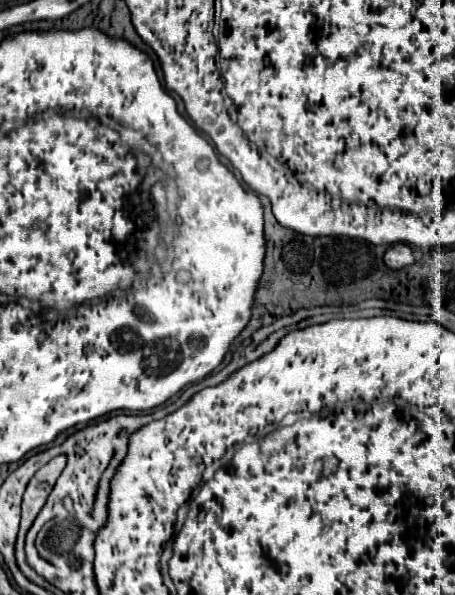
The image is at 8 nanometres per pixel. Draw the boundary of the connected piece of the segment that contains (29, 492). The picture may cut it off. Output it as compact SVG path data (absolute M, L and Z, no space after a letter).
M56 456L44 468L40 468L40 472L36 472L36 476L30 480L22 500L22 522L20 522L20 532L16 540L16 550L22 550L26 546L26 532L30 530L38 512L44 508L64 466L66 466L66 456Z

